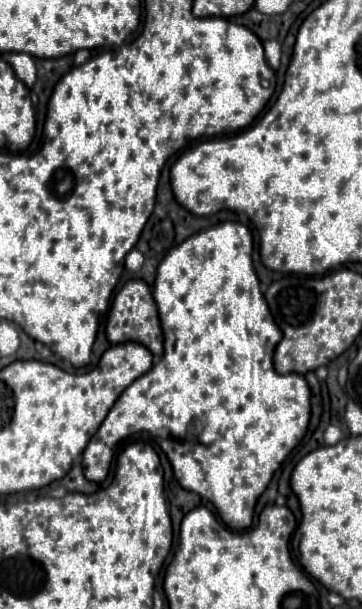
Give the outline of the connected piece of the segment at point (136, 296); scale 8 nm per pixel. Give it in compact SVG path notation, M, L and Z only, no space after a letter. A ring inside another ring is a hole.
M131 279L125 283L125 287L115 295L109 319L107 319L107 339L111 343L125 343L125 341L135 341L145 345L155 357L163 355L163 331L159 325L159 315L157 315L157 305L153 301L151 289L145 281L141 279Z

